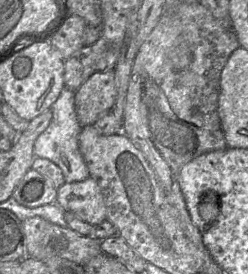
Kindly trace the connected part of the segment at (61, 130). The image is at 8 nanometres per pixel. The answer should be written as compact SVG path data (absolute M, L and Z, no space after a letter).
M64 86L58 99L49 108L53 113L49 126L38 136L33 147L35 157L45 158L55 163L61 169L67 183L83 181L90 177L88 167L79 150L78 137L82 126L75 111L75 92Z

